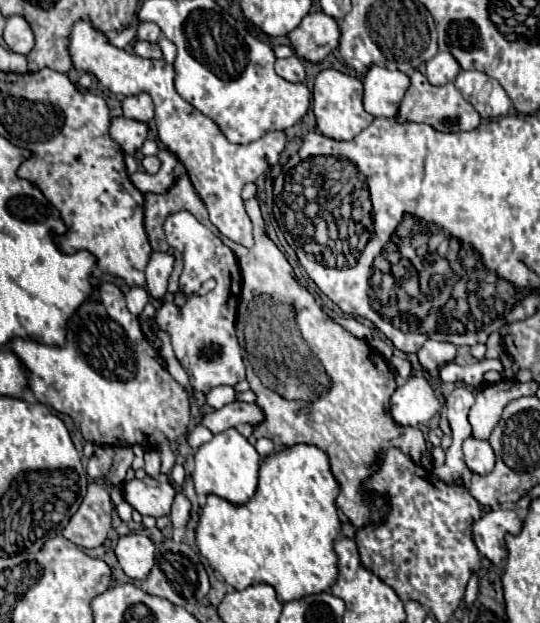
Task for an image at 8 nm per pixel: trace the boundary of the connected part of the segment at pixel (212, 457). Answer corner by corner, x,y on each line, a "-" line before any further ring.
229,428
223,434
215,434
211,442
203,444
197,450
195,470
193,470
195,490
201,498
217,494
227,502
233,502
235,506
245,506
245,502
249,502
249,498
253,498
257,490
259,466
261,466
261,456
257,454
257,450
235,428

